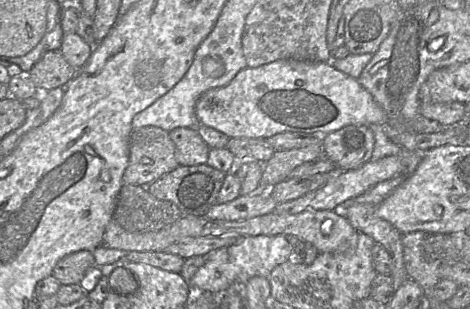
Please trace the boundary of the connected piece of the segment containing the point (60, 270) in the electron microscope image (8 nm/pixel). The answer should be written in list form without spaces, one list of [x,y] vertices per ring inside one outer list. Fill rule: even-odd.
[[[80,250],[60,259],[53,269],[52,276],[61,285],[79,284],[94,265],[92,251]]]

